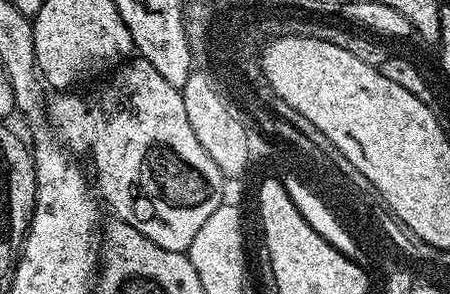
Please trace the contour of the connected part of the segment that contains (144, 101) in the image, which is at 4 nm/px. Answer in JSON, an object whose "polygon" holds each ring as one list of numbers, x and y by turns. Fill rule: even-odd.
{"polygon":[[137,58,122,63,109,78,90,96,76,96,76,91,65,90,53,94,50,100,48,97,48,119,49,116,53,119,54,129,61,128,59,139,70,153,90,152,93,155,93,168,101,187,100,199,113,207,112,215,116,219,135,226,139,234,151,238,151,242,163,246,163,250,188,253,203,222,207,222,223,203,223,177,219,166,215,166,207,150,199,146,199,138,195,138,195,130,191,130,191,121,187,118,187,106,183,106,181,90,166,82,151,62]]}

